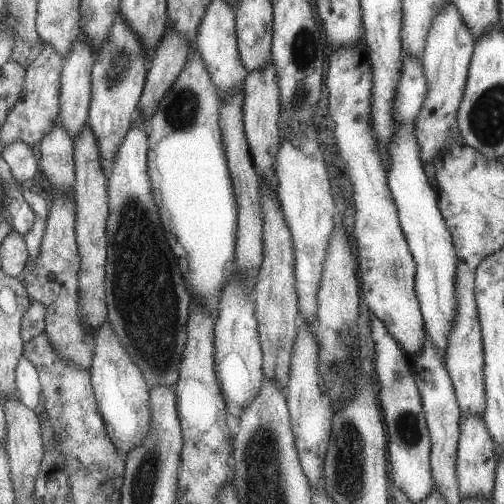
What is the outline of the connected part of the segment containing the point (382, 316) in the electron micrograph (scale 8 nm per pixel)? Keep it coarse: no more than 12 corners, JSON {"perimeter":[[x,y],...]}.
{"perimeter":[[363,42],[327,53],[363,300],[408,356],[415,264],[377,152]]}

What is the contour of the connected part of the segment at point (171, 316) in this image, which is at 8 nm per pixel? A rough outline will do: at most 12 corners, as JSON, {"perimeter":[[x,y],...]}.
{"perimeter":[[139,110],[106,173],[107,318],[172,387],[191,298]]}

